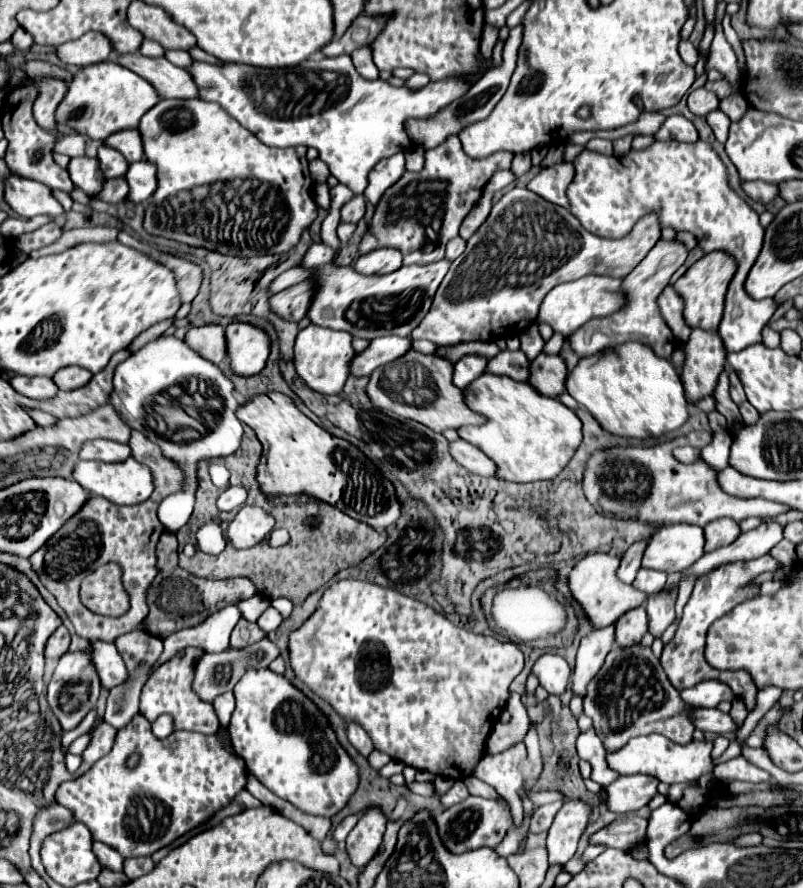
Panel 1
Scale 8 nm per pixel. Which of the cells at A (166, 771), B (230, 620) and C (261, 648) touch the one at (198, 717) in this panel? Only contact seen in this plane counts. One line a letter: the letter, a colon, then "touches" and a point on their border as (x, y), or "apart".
A: touches (198, 731)
B: touches (179, 652)
C: touches (199, 696)

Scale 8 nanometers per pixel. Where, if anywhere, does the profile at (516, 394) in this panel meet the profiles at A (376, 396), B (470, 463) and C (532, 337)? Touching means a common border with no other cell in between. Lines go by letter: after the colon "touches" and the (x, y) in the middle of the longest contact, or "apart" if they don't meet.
A: touches (474, 412)
B: touches (483, 453)
C: apart

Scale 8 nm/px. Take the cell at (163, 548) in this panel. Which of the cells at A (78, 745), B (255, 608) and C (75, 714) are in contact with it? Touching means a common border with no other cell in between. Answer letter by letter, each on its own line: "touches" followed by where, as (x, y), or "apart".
A: apart
B: touches (246, 599)
C: apart

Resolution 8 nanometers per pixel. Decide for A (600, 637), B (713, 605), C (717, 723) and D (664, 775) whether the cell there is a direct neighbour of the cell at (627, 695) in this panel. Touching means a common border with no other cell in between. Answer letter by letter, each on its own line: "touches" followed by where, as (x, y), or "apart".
A: touches (598, 671)
B: touches (667, 676)
C: touches (691, 718)
D: touches (649, 734)

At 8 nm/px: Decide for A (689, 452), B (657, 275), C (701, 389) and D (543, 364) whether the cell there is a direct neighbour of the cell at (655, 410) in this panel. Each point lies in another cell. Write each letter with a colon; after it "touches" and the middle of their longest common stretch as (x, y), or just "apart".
A: apart
B: touches (624, 343)
C: touches (683, 385)
D: touches (564, 381)

